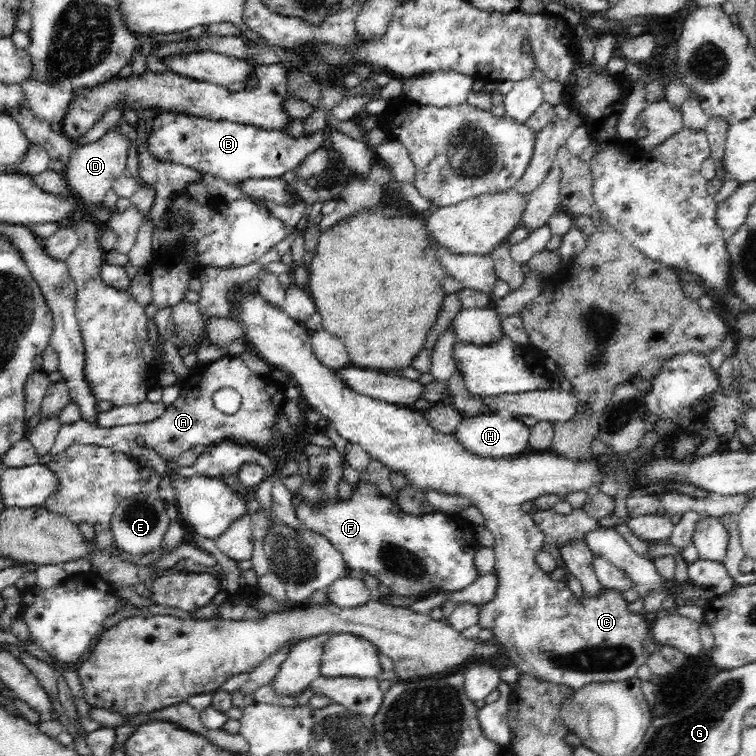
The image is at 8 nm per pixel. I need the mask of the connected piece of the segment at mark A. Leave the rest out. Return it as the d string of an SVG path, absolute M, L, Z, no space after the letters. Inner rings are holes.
M222 357L214 362L206 364L199 369L192 370L189 376L180 381L181 391L179 397L166 407L160 418L147 423L138 423L135 425L124 425L112 428L100 428L84 419L72 424L63 424L56 434L55 442L49 450L51 456L63 453L69 446L74 444L84 444L87 446L105 446L114 447L118 452L128 454L128 442L142 443L154 452L158 453L164 460L173 462L180 456L181 452L192 447L202 447L203 449L220 442L235 442L242 446L255 446L256 448L265 448L272 441L274 432L274 422L276 414L280 414L287 398L285 397L286 382L280 383L273 380L269 375L260 375L254 373L240 359L240 357ZM233 388L241 396L241 405L234 414L224 414L218 410L213 403L212 397L216 391Z

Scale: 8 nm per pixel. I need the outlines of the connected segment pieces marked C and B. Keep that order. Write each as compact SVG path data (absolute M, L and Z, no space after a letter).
M251 284L238 296L237 312L234 320L240 323L244 337L251 349L271 368L285 370L293 375L293 382L300 387L302 398L312 409L331 423L342 438L358 443L368 451L371 458L382 461L391 471L400 471L410 485L426 492L442 491L444 494L462 495L473 503L484 515L485 525L494 536L495 553L494 573L496 573L496 593L493 599L479 607L477 624L479 628L493 630L494 643L508 656L508 662L516 667L520 674L531 675L541 681L569 686L574 690L593 682L616 682L636 677L640 666L644 666L651 655L644 644L652 641L651 624L646 619L648 611L636 612L628 609L628 601L616 590L604 587L598 596L583 593L577 598L564 580L552 580L536 564L536 556L548 541L545 533L534 523L533 514L527 507L535 498L544 494L560 495L565 498L569 492L586 491L596 493L601 485L601 470L604 464L595 459L588 462L576 462L553 452L527 452L524 455L506 458L484 458L468 452L452 434L437 433L424 416L424 411L413 407L382 402L369 396L362 396L348 388L335 369L324 366L313 353L310 332L304 324L288 317L284 308L268 305Z
M168 111L156 114L152 122L146 143L157 160L188 166L230 184L238 184L248 178L289 177L309 154L326 144L328 128L327 125L313 134L304 133L292 138L284 131Z

